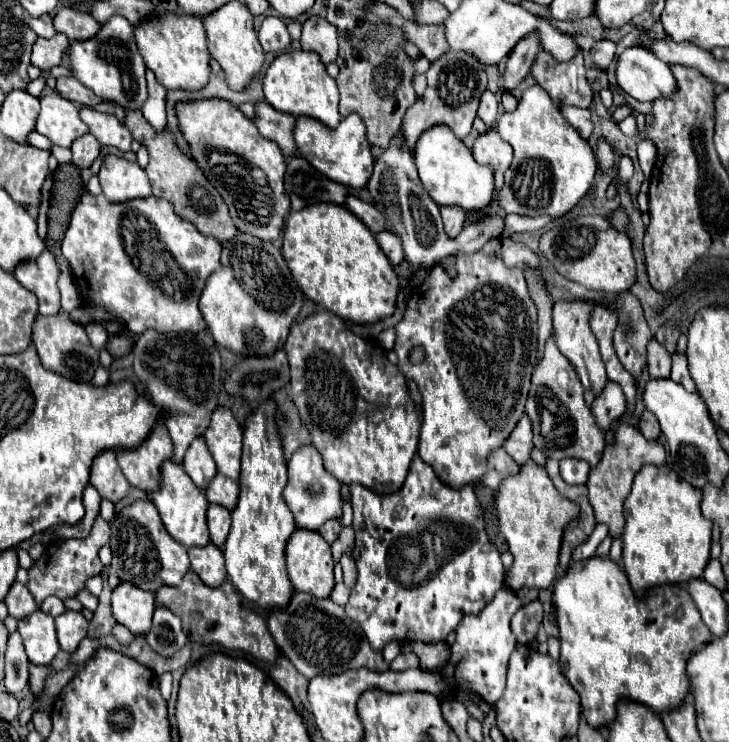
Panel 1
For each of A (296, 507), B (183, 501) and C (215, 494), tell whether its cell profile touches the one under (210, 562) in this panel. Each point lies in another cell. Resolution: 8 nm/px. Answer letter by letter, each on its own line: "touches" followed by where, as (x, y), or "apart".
A: apart
B: touches (199, 546)
C: apart

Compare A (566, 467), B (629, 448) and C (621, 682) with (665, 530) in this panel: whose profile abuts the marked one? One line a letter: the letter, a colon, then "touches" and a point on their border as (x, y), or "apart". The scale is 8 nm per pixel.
A: apart
B: touches (628, 493)
C: touches (650, 589)

